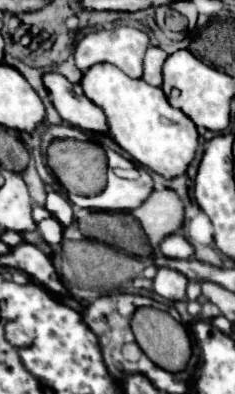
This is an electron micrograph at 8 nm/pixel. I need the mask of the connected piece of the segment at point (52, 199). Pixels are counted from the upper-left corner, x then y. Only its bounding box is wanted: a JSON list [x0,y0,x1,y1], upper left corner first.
[45,191,73,225]

